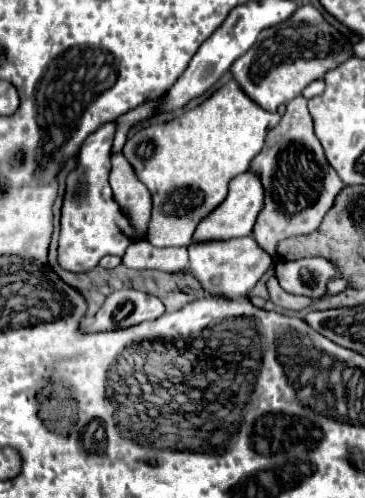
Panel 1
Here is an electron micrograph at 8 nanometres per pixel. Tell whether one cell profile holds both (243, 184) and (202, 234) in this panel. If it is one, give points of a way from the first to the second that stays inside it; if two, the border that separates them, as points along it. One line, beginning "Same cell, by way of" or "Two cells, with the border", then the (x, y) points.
Same cell, by way of (208, 226)

